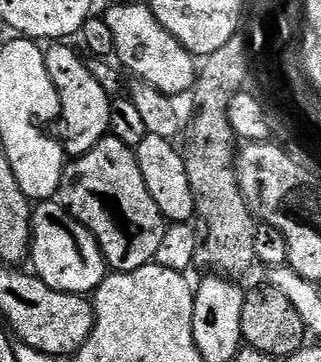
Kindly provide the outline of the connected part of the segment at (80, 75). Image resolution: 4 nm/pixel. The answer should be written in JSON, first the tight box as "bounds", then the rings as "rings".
{"bounds":[45,41,112,157],"rings":[[[56,41],[45,50],[46,73],[50,73],[50,81],[54,81],[54,89],[58,93],[60,102],[59,122],[64,122],[64,135],[62,134],[62,146],[69,156],[75,157],[90,153],[98,141],[102,141],[109,134],[110,105],[112,99],[102,89],[98,77],[90,73],[87,62],[75,51],[68,47],[67,42]]]}

